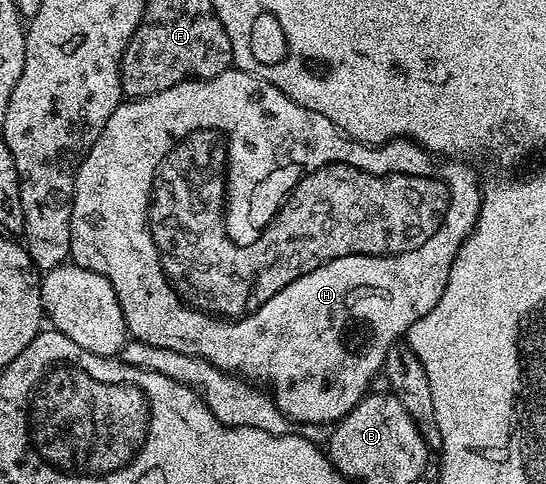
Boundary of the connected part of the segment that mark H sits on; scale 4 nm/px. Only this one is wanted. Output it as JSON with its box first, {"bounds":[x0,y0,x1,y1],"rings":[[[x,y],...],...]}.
{"bounds":[70,68,483,426],"rings":[[[231,68],[220,72],[214,78],[190,78],[186,82],[176,84],[172,88],[164,88],[164,92],[156,92],[152,96],[143,98],[132,98],[119,102],[118,107],[108,116],[96,144],[92,144],[90,151],[86,153],[86,159],[80,164],[78,175],[74,181],[74,203],[72,204],[72,236],[70,237],[70,258],[72,262],[82,269],[90,269],[102,277],[106,277],[115,289],[116,299],[123,310],[123,318],[126,321],[126,329],[131,339],[146,344],[156,344],[156,348],[172,348],[172,352],[184,352],[214,363],[223,372],[240,372],[241,377],[247,380],[259,380],[261,385],[272,391],[272,397],[278,404],[280,413],[286,415],[287,419],[298,422],[311,422],[318,426],[321,422],[337,423],[360,400],[366,397],[371,389],[370,381],[383,373],[386,365],[386,353],[388,348],[399,341],[444,296],[444,288],[448,284],[448,272],[456,260],[456,252],[464,244],[464,240],[474,230],[478,223],[478,213],[482,207],[483,187],[478,186],[478,174],[470,166],[465,166],[462,160],[436,160],[435,155],[426,150],[417,142],[409,140],[395,140],[383,142],[380,146],[367,146],[365,142],[356,142],[353,138],[346,137],[337,126],[332,124],[320,112],[312,112],[296,100],[292,100],[280,88],[276,88],[268,80],[258,78],[255,74],[249,74],[237,68]]]}

